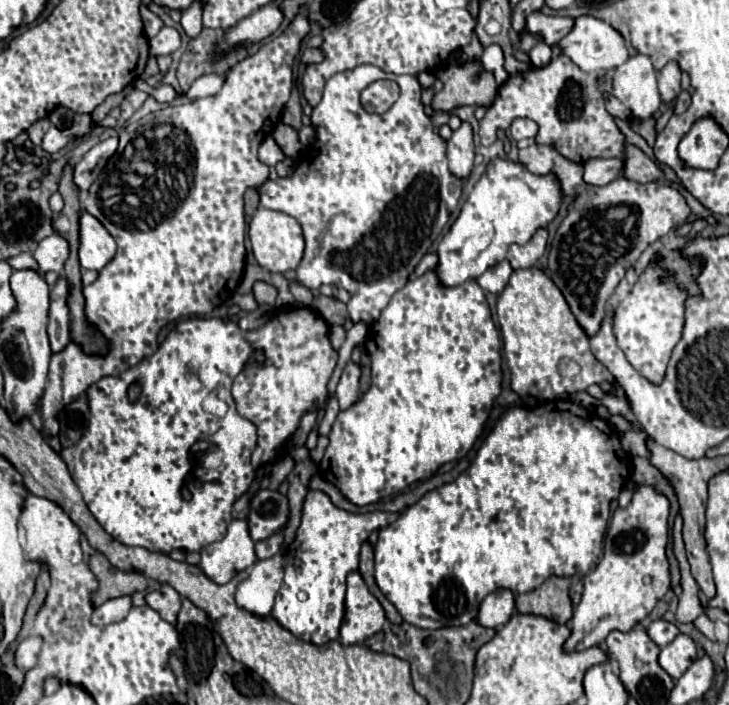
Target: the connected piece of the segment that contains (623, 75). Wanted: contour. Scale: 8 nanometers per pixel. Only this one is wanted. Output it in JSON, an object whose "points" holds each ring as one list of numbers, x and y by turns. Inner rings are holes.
{"points":[[634,55,616,69,614,95,632,111,634,119,648,119,660,109,662,99,650,57]]}

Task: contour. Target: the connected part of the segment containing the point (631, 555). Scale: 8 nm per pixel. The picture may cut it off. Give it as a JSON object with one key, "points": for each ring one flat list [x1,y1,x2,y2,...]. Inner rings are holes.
{"points":[[638,485,628,507,614,511,604,537,604,557,596,569,584,577,584,593,570,621,572,635,564,645,566,651,584,651,600,645,614,629,630,631,654,609,658,599,666,595,670,589,670,563,666,557,668,515,670,501,652,485],[644,577,652,581,646,583]]}

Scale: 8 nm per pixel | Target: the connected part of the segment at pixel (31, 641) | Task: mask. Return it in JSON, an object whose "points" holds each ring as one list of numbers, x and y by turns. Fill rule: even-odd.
{"points":[[30,635,26,637,20,645,18,645,18,651,16,651,16,665,20,669,32,669,38,661,38,653,40,653,40,647,42,647,42,641,38,635]]}

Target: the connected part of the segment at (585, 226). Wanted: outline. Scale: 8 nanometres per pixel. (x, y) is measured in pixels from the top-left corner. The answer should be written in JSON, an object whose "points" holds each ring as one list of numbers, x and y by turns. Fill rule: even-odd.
{"points":[[530,145,520,149,520,161,532,173,556,173,562,187,574,187,578,191,576,201,570,205,568,217,558,227,550,253,548,271,556,287,566,297,570,311,588,337,600,329,600,321,606,317,606,301,622,281,626,273,626,255,640,255,650,243,666,235,674,225,682,225,690,207,684,197,660,183,636,183,626,177,618,177,604,187,584,183,584,167,568,161,550,145]]}

